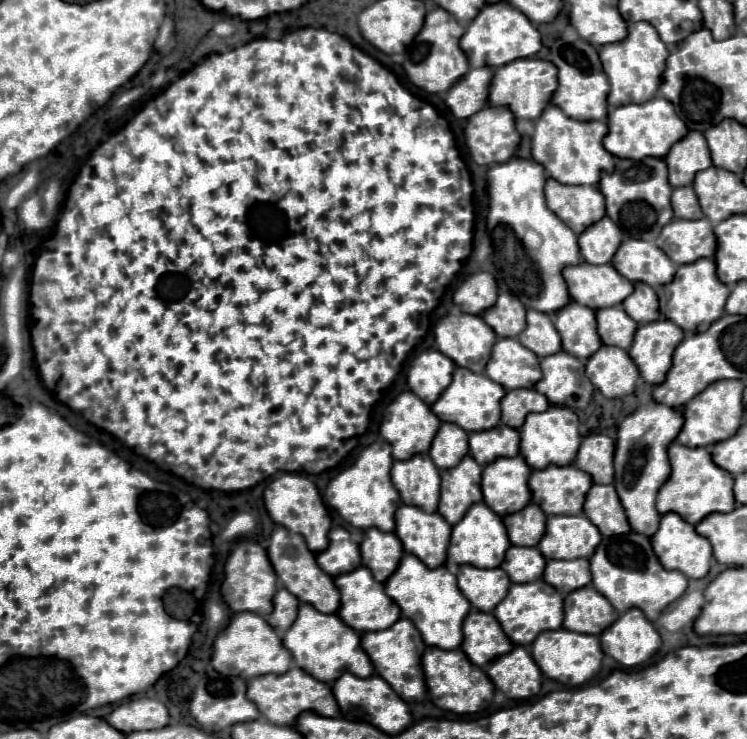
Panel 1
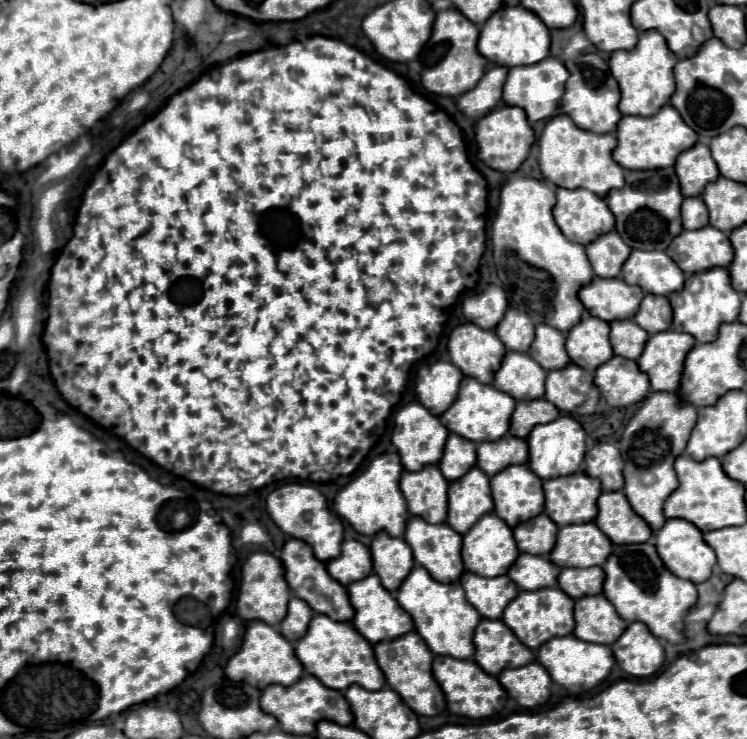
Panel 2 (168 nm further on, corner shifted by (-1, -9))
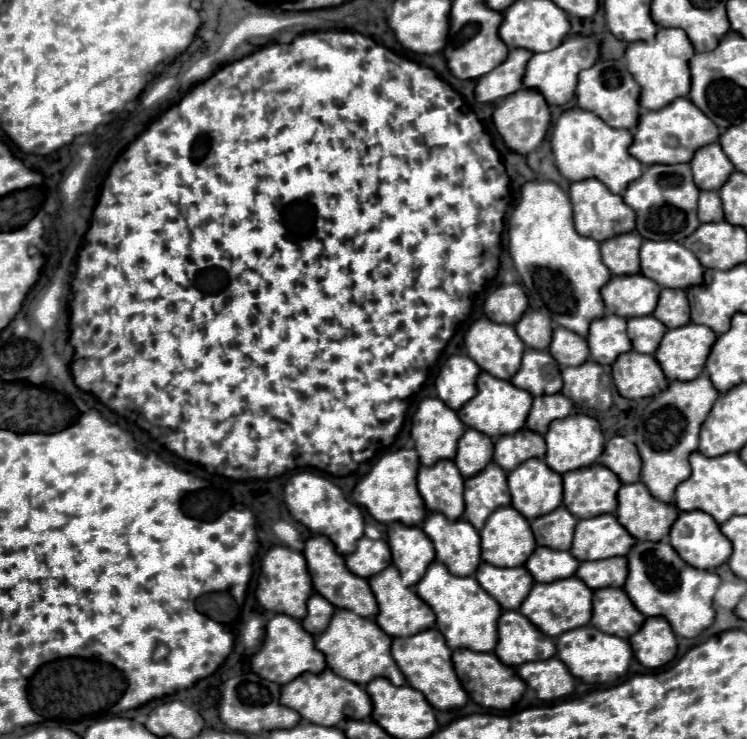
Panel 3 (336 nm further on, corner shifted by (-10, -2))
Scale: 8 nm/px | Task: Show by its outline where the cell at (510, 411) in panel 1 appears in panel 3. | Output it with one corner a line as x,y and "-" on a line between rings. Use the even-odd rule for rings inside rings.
563,394
533,398
533,406
527,416
527,428
539,434
545,434
551,420
565,418
571,412
571,408
573,408
573,402

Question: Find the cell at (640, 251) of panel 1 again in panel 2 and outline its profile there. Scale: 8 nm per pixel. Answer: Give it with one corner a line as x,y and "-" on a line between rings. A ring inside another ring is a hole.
634,249
622,267
622,277
652,295
670,295
684,283
684,273
664,251

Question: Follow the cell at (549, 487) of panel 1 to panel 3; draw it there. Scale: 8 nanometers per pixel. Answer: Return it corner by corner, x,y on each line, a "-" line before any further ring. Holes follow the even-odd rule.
601,464
563,474
563,506
577,518
615,512
619,478

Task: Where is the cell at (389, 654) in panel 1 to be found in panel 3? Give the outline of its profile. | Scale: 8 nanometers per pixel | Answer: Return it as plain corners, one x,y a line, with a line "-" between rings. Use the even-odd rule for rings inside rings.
437,628
423,630
419,634
407,636
407,638
393,638
391,654
403,672
407,684
415,690
419,690
425,700
437,708
437,710
453,710
461,708
467,702
467,692
463,692
463,686
459,684
455,670
451,668
451,650
447,648
443,634

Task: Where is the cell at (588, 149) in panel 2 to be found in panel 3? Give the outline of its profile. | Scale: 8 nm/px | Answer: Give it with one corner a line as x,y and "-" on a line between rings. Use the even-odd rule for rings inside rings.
583,108
565,110
559,116
551,134
551,148
553,148
557,170
571,182
597,178
611,192
621,194
627,188
627,184
631,180
637,180
643,172
639,160
635,160
627,150
631,144
631,136
633,134
629,130
615,130
607,126
603,120
599,120
599,116

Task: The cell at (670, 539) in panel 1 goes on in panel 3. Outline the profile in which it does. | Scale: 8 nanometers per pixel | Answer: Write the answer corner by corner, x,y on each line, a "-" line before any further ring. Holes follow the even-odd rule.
703,510
679,512
669,532
669,544
689,566
699,570
713,570
731,556
731,542
719,532
719,524
715,524
715,520
711,520
711,516

